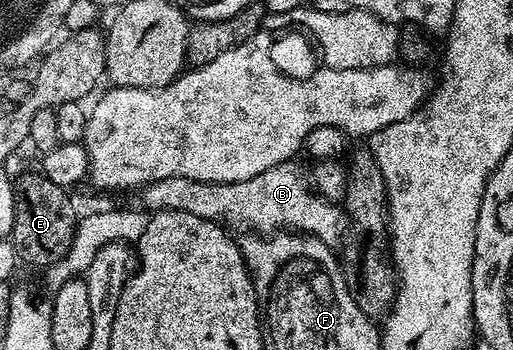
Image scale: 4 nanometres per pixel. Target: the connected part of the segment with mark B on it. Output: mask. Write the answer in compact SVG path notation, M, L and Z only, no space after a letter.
M294 162L277 164L264 170L264 174L256 174L256 178L231 184L209 184L192 178L160 178L141 189L142 200L151 213L180 210L215 222L246 220L250 230L261 230L266 234L289 230L315 236L331 246L337 245L342 227L348 224L343 209L315 190L296 165Z

